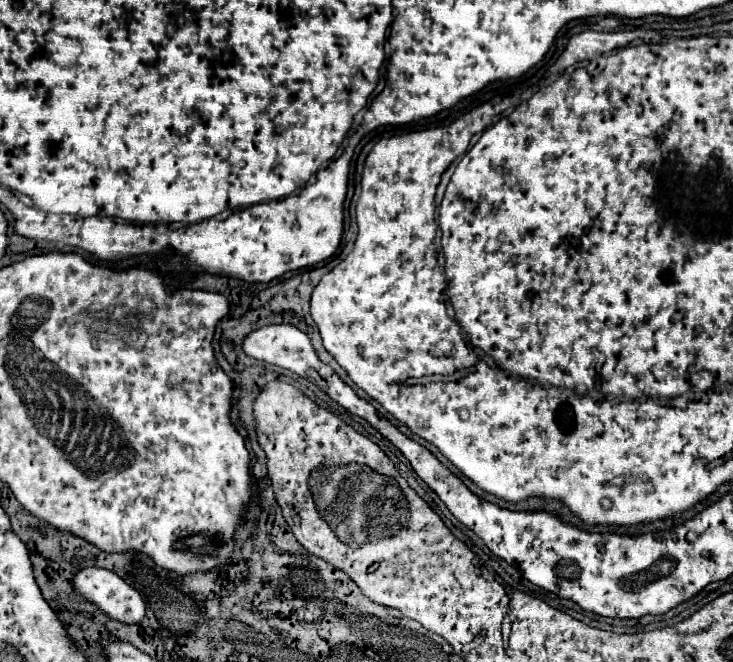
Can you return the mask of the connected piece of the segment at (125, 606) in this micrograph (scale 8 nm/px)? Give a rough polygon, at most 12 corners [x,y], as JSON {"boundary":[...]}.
{"boundary":[[82,568],[72,588],[108,618],[140,624],[146,602],[116,572]]}

